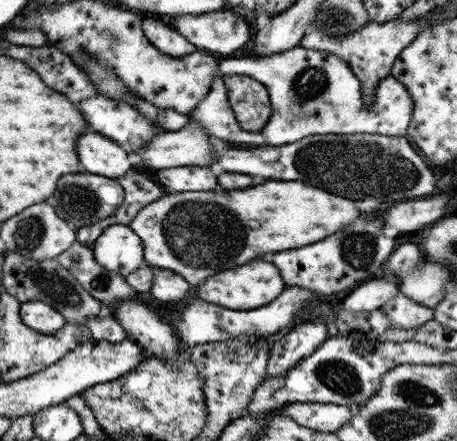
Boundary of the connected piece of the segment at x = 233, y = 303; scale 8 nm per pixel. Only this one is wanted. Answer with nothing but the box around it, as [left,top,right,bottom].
[197,261,285,311]

